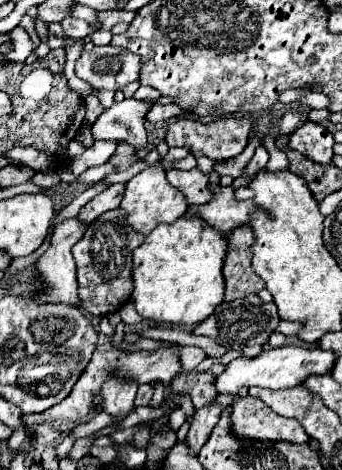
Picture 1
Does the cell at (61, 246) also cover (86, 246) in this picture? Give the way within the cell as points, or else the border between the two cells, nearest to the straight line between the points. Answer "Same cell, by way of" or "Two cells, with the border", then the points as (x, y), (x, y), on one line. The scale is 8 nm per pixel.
Two cells, with the border (79, 305), (76, 263), (72, 254), (72, 248), (86, 233), (88, 224)

